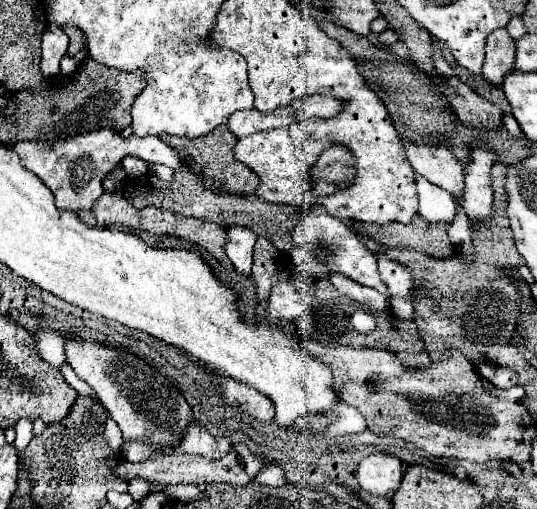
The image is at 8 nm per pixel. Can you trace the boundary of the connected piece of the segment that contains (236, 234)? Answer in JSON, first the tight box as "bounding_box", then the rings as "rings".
{"bounding_box":[226,227,256,275],"rings":[[[232,227],[232,229],[228,229],[228,239],[230,241],[226,245],[226,255],[230,257],[232,265],[242,275],[250,275],[250,271],[252,271],[252,249],[256,243],[256,235],[248,229]]]}

